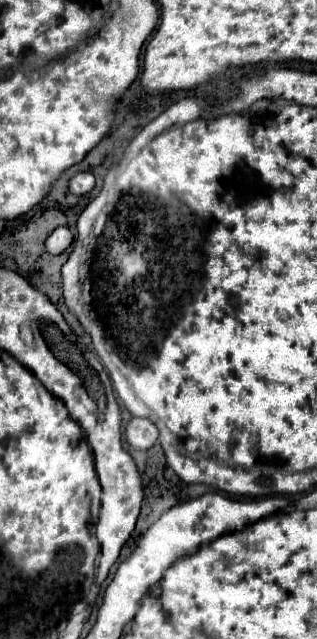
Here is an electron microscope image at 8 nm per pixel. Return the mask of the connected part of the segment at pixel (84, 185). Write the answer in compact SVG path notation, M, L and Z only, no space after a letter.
M80 172L70 180L70 192L74 194L88 194L94 188L96 180L90 172Z

